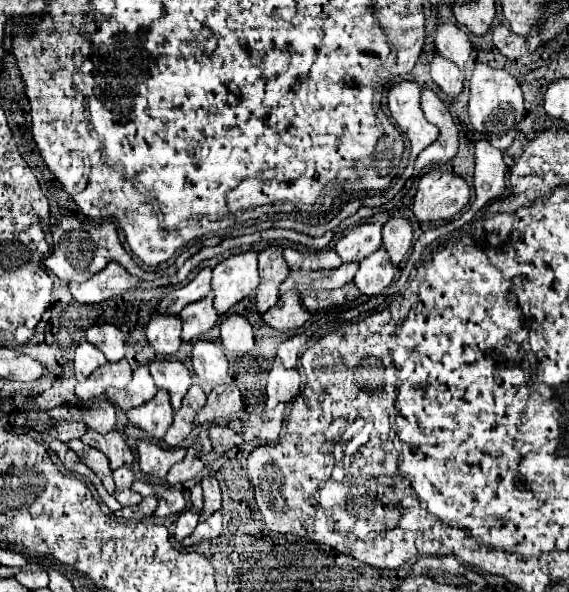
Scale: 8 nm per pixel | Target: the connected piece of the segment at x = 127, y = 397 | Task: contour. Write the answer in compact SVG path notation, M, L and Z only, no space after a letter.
M138 366L134 370L134 378L132 378L128 388L124 388L124 390L110 388L106 392L106 396L122 412L128 412L130 408L136 408L136 406L152 400L156 396L156 392L158 392L158 388L156 388L150 372L148 372L148 366Z

